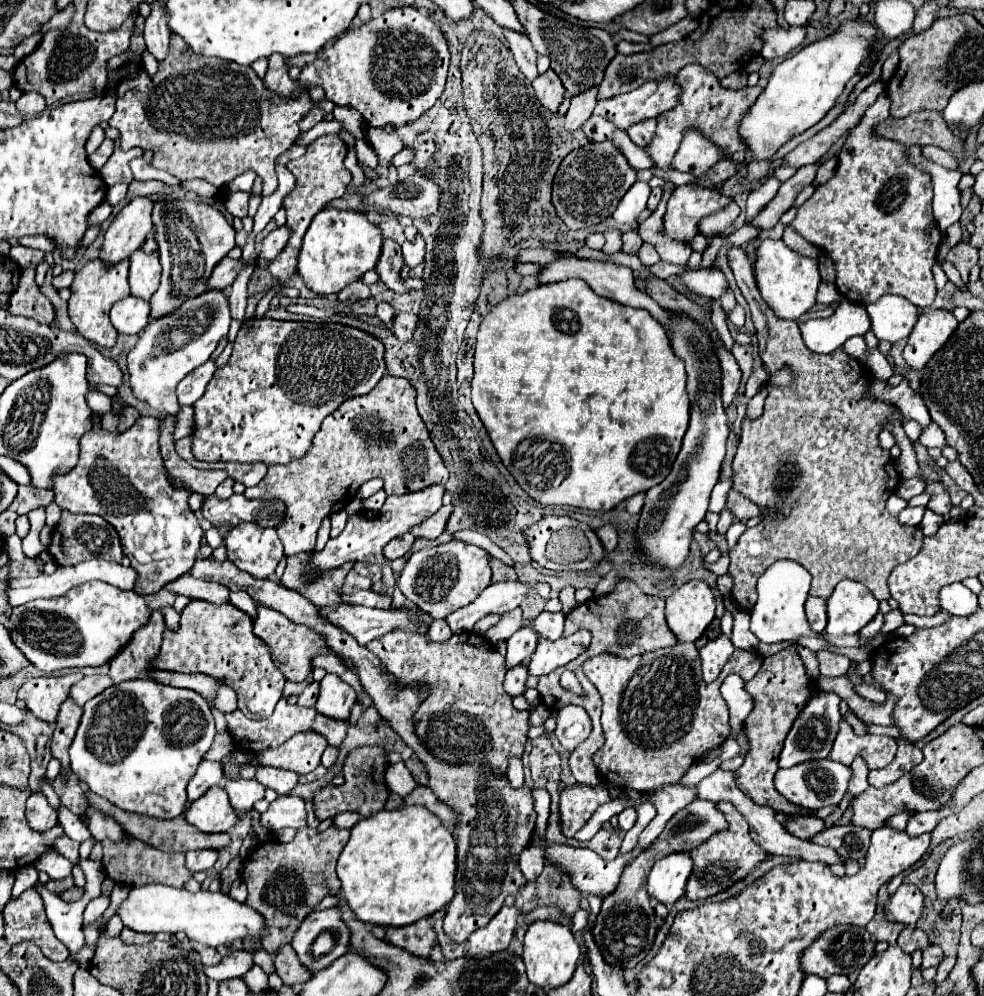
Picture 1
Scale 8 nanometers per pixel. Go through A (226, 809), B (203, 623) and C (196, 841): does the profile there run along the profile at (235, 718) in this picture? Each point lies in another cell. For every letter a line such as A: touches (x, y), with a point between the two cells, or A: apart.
A: apart
B: touches (263, 717)
C: apart

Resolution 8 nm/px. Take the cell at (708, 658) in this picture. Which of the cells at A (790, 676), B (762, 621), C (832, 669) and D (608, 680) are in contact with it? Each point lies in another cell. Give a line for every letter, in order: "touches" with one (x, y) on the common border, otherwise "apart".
A: apart
B: apart
C: apart
D: touches (719, 673)

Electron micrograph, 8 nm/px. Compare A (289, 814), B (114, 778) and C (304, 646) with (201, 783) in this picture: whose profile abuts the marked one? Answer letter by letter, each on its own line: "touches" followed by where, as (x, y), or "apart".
A: apart
B: touches (189, 781)
C: apart

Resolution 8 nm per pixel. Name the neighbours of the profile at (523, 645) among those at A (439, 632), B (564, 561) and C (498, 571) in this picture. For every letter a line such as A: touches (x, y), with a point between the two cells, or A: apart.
A: apart
B: apart
C: apart

